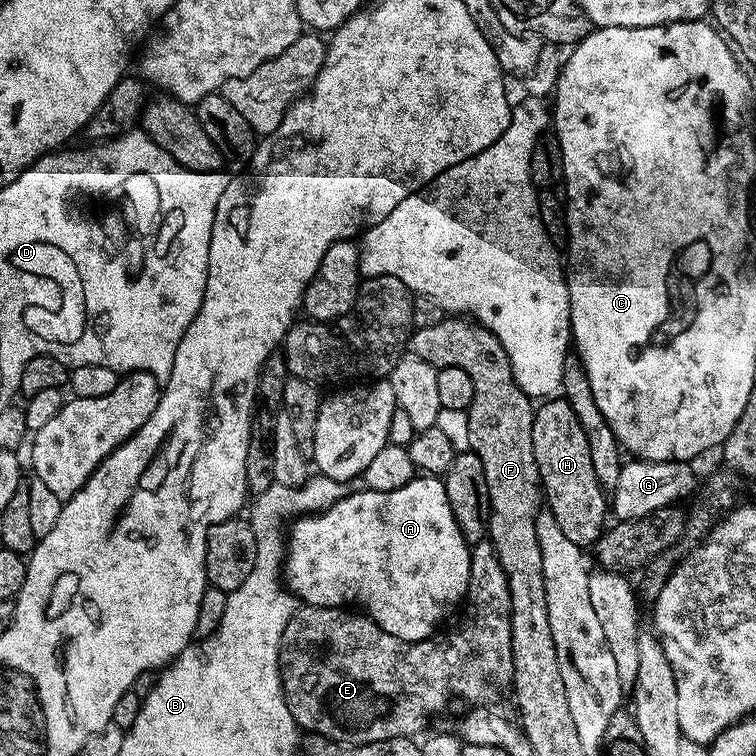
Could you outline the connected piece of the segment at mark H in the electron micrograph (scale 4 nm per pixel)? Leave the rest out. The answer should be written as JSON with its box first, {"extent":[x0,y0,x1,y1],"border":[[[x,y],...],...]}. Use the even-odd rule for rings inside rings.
{"extent":[532,398,606,546],"border":[[[548,398],[541,404],[532,417],[532,441],[547,507],[570,542],[592,546],[606,528],[606,493],[594,474],[594,462],[590,462],[590,442],[586,442],[582,425],[567,400]]]}

